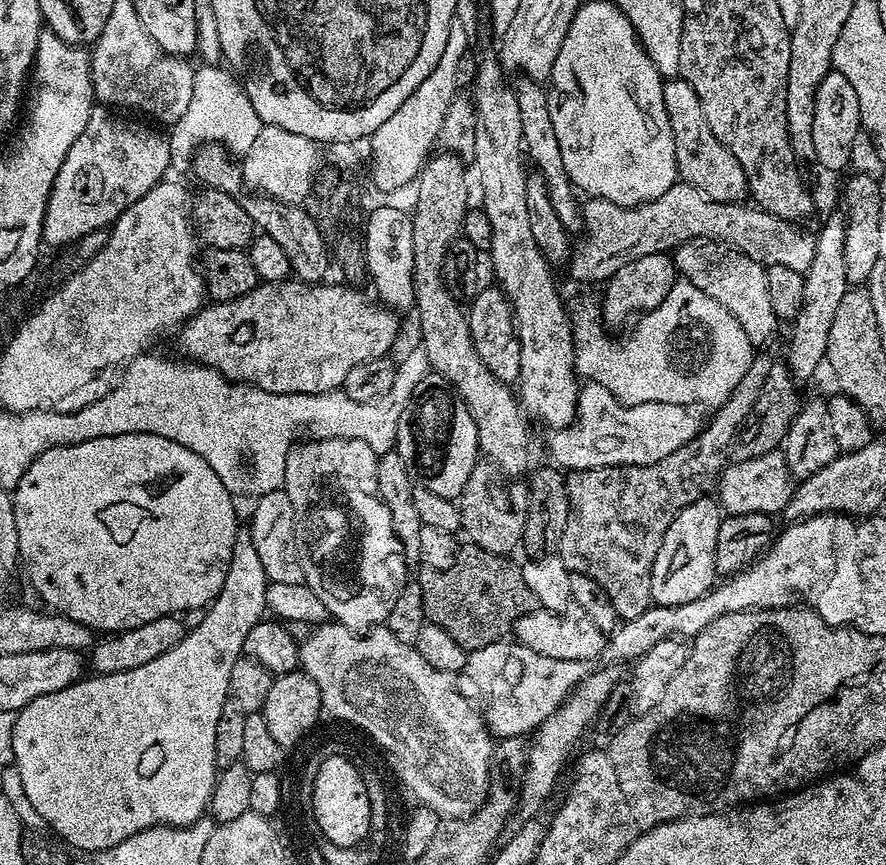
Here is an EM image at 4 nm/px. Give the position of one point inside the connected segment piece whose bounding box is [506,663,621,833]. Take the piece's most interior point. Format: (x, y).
(547, 750)

